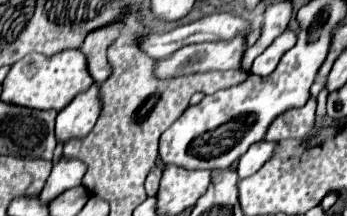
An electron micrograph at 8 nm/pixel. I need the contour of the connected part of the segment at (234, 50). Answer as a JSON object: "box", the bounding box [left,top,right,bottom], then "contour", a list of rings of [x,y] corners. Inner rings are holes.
{"box":[156,35,246,77],"contour":[[[236,35],[228,41],[210,41],[182,47],[168,59],[160,59],[156,75],[178,77],[202,71],[228,71],[240,69],[242,55],[246,51],[246,35]]]}

